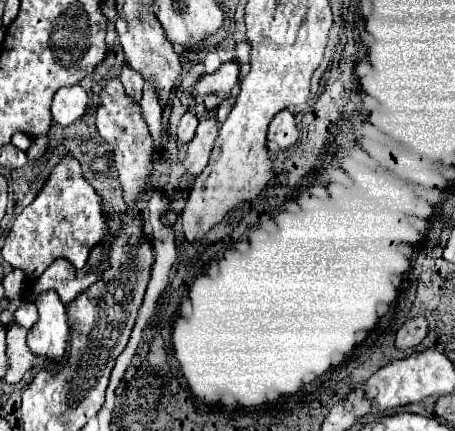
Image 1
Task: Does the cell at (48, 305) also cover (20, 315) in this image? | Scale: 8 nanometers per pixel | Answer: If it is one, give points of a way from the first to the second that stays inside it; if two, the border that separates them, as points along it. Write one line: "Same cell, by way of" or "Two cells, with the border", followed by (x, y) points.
Two cells, with the border (28, 330), (30, 330), (39, 320), (38, 308), (34, 301)

